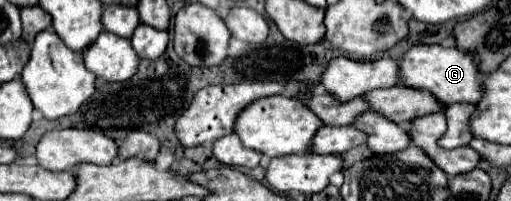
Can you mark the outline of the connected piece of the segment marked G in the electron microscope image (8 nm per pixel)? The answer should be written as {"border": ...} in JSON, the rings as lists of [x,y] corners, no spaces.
{"border":[[[414,45],[400,59],[398,85],[428,91],[444,107],[452,103],[476,103],[476,99],[480,99],[480,81],[476,67],[478,59],[470,51],[460,51],[456,47],[444,49],[440,45]]]}

